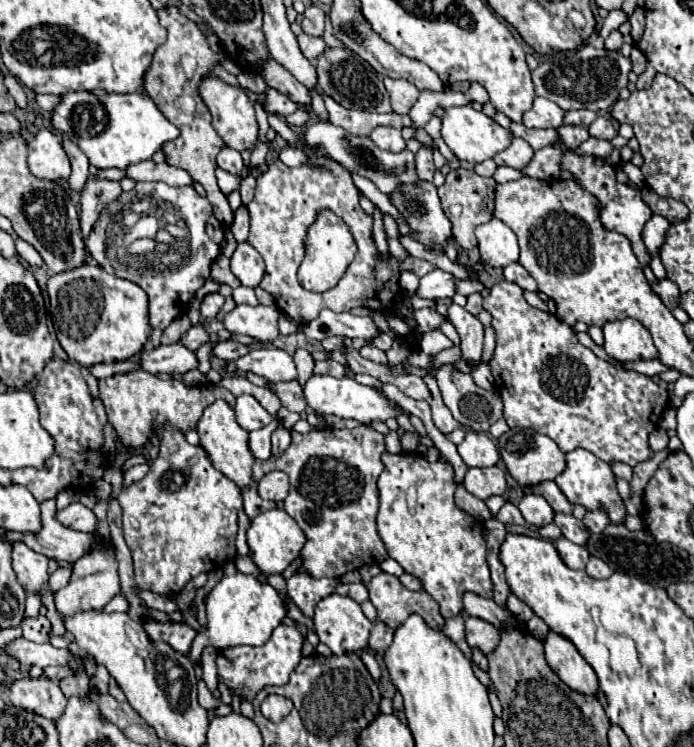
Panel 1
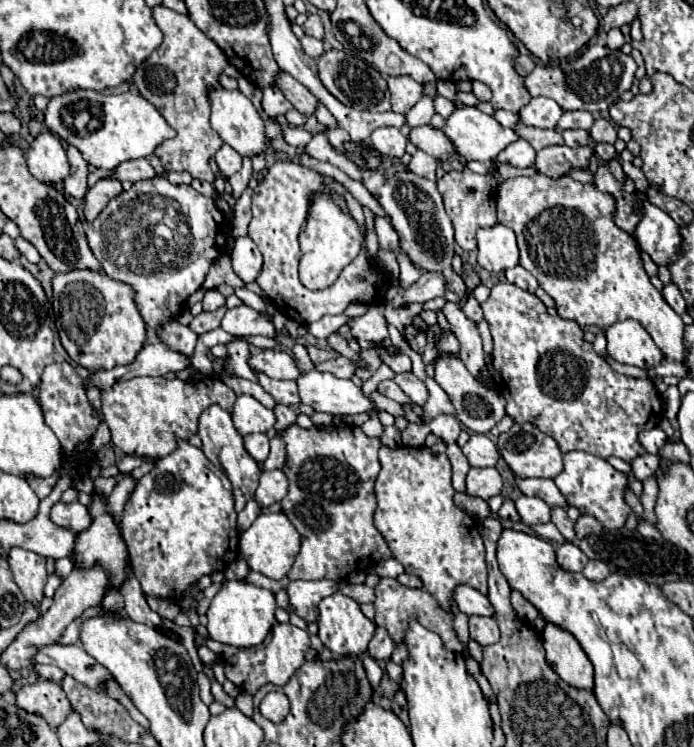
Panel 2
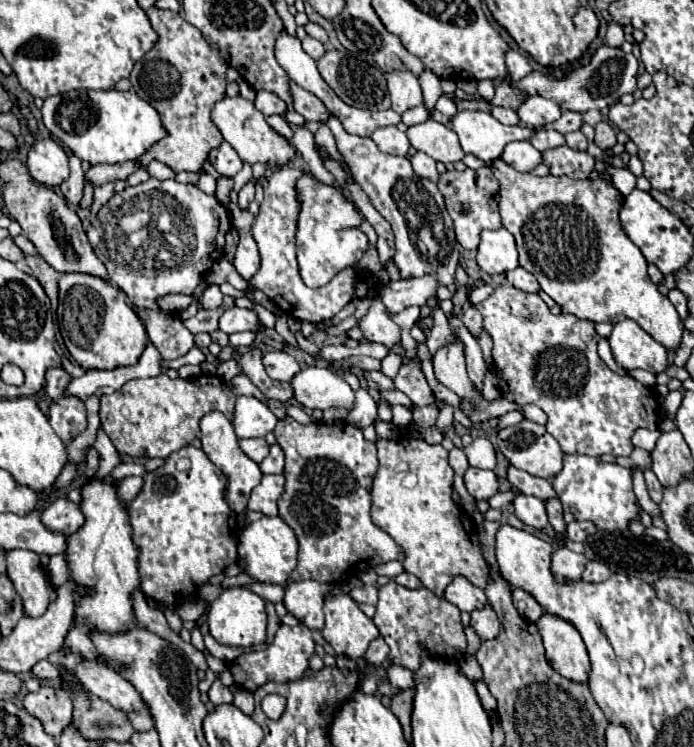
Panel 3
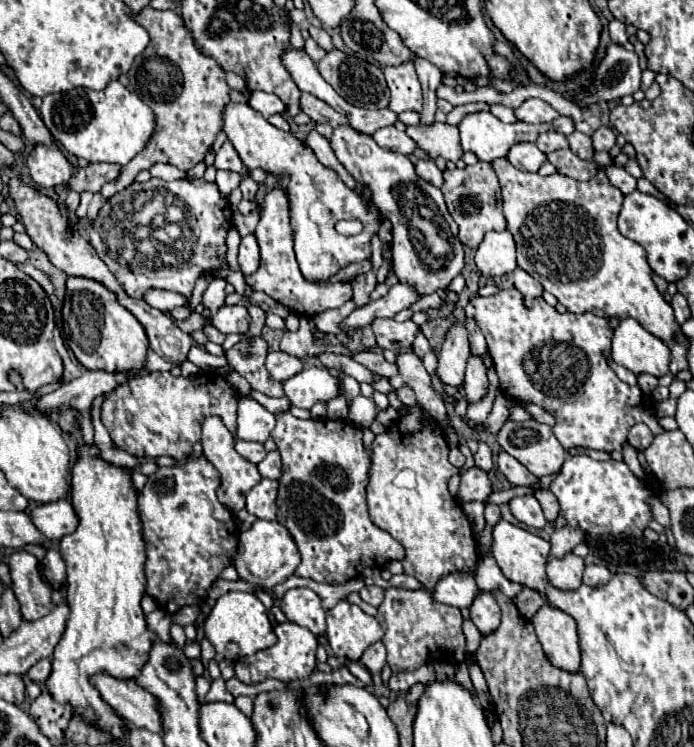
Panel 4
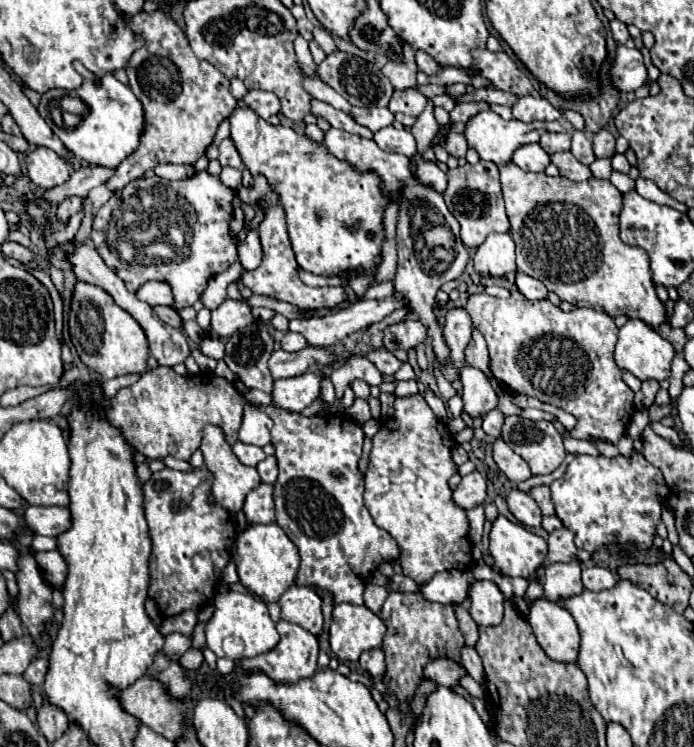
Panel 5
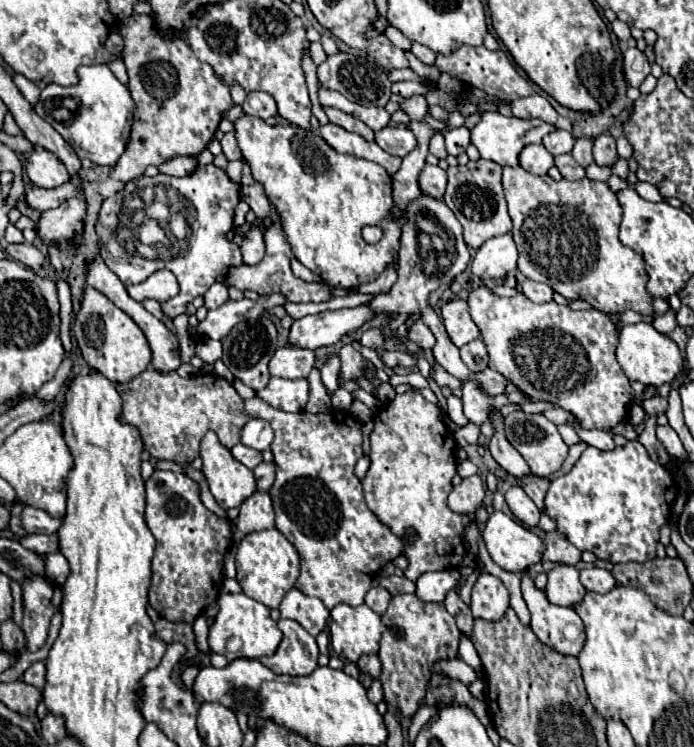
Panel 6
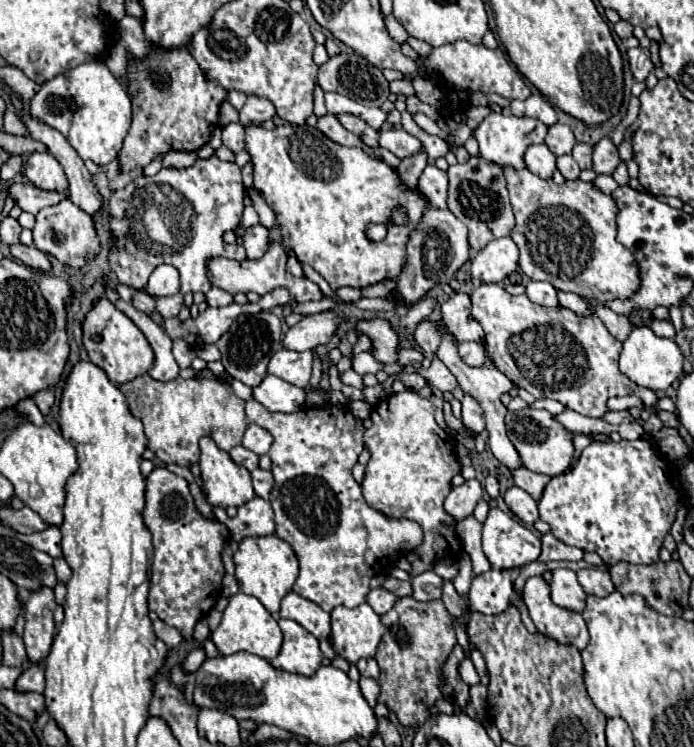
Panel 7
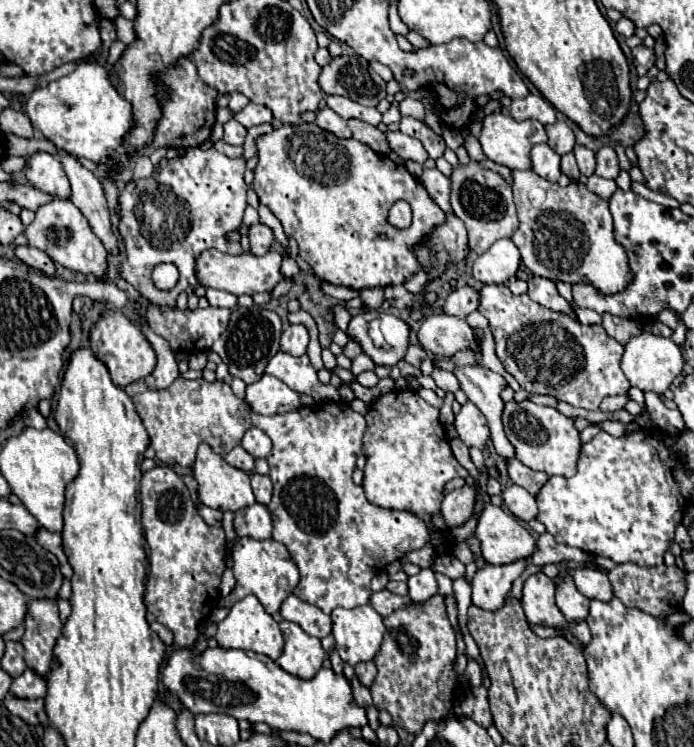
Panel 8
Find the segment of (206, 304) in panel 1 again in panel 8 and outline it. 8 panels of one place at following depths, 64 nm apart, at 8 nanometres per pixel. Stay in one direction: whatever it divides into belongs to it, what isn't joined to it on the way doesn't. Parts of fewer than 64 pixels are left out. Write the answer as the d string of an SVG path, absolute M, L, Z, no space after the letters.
M208 288L206 290L206 298L210 302L210 306L218 306L218 308L234 308L236 306L236 296L226 292L226 290L214 290L214 288Z

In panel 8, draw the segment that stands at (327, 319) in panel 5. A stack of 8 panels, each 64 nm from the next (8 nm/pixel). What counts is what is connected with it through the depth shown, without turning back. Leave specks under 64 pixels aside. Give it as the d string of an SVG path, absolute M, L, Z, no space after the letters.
M288 326L280 338L280 350L292 356L302 356L308 346L308 330L304 326Z

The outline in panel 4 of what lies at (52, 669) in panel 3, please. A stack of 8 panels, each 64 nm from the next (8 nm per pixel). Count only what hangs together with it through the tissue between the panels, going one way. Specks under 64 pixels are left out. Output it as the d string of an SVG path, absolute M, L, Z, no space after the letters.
M44 658L44 660L38 660L38 662L28 670L26 676L28 676L32 682L42 684L42 682L50 676L50 670L52 670L51 660L49 658Z

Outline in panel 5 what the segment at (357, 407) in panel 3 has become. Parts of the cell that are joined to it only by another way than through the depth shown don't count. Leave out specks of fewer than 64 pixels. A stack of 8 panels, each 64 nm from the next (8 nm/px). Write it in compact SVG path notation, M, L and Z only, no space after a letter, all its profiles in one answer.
M360 398L354 400L354 404L346 410L346 414L348 414L354 422L358 422L358 424L364 424L364 422L368 422L368 420L372 418L368 402L366 402L366 400L360 400Z

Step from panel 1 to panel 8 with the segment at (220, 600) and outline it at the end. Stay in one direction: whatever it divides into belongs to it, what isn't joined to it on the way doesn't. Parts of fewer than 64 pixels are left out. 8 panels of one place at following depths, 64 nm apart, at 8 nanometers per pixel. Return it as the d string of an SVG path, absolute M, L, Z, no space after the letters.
M246 596L230 608L230 614L218 624L216 640L222 648L252 650L258 654L266 654L272 660L276 660L284 650L284 638L278 628L278 622L264 610L264 606L258 602L256 596Z

